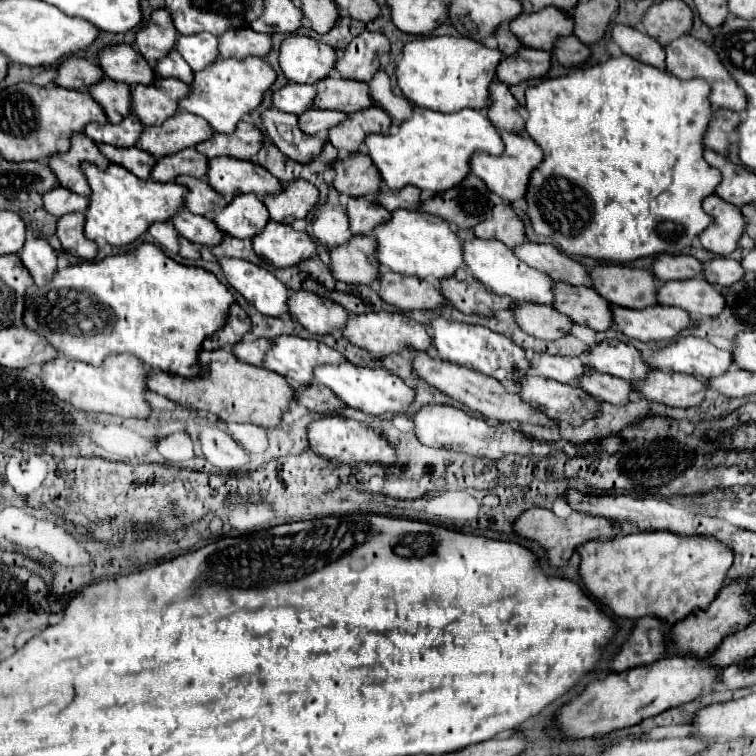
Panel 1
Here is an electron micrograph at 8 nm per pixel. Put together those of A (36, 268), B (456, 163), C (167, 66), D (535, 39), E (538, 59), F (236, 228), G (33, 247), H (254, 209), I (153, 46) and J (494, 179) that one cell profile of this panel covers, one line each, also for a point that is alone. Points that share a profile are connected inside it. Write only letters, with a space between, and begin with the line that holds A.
A G
B
C
D
E
F H
I
J

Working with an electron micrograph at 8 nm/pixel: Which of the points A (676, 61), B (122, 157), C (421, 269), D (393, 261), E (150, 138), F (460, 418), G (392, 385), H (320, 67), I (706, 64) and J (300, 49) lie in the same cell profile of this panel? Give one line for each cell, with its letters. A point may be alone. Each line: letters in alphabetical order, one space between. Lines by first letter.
A I
B
C D
E
F
G
H J

